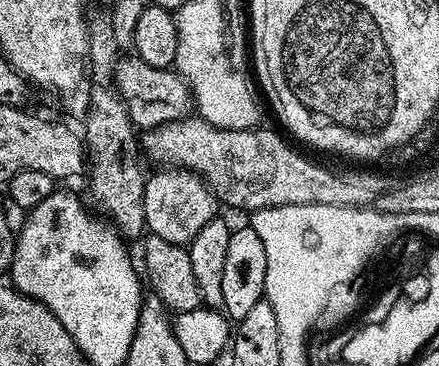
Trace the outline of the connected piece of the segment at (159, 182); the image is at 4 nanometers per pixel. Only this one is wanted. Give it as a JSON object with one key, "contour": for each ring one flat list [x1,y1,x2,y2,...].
{"contour":[[157,169,145,181,143,193,143,213,148,234,163,237,163,241,171,241,187,245,211,221,219,210,217,199,200,175,184,169]]}

